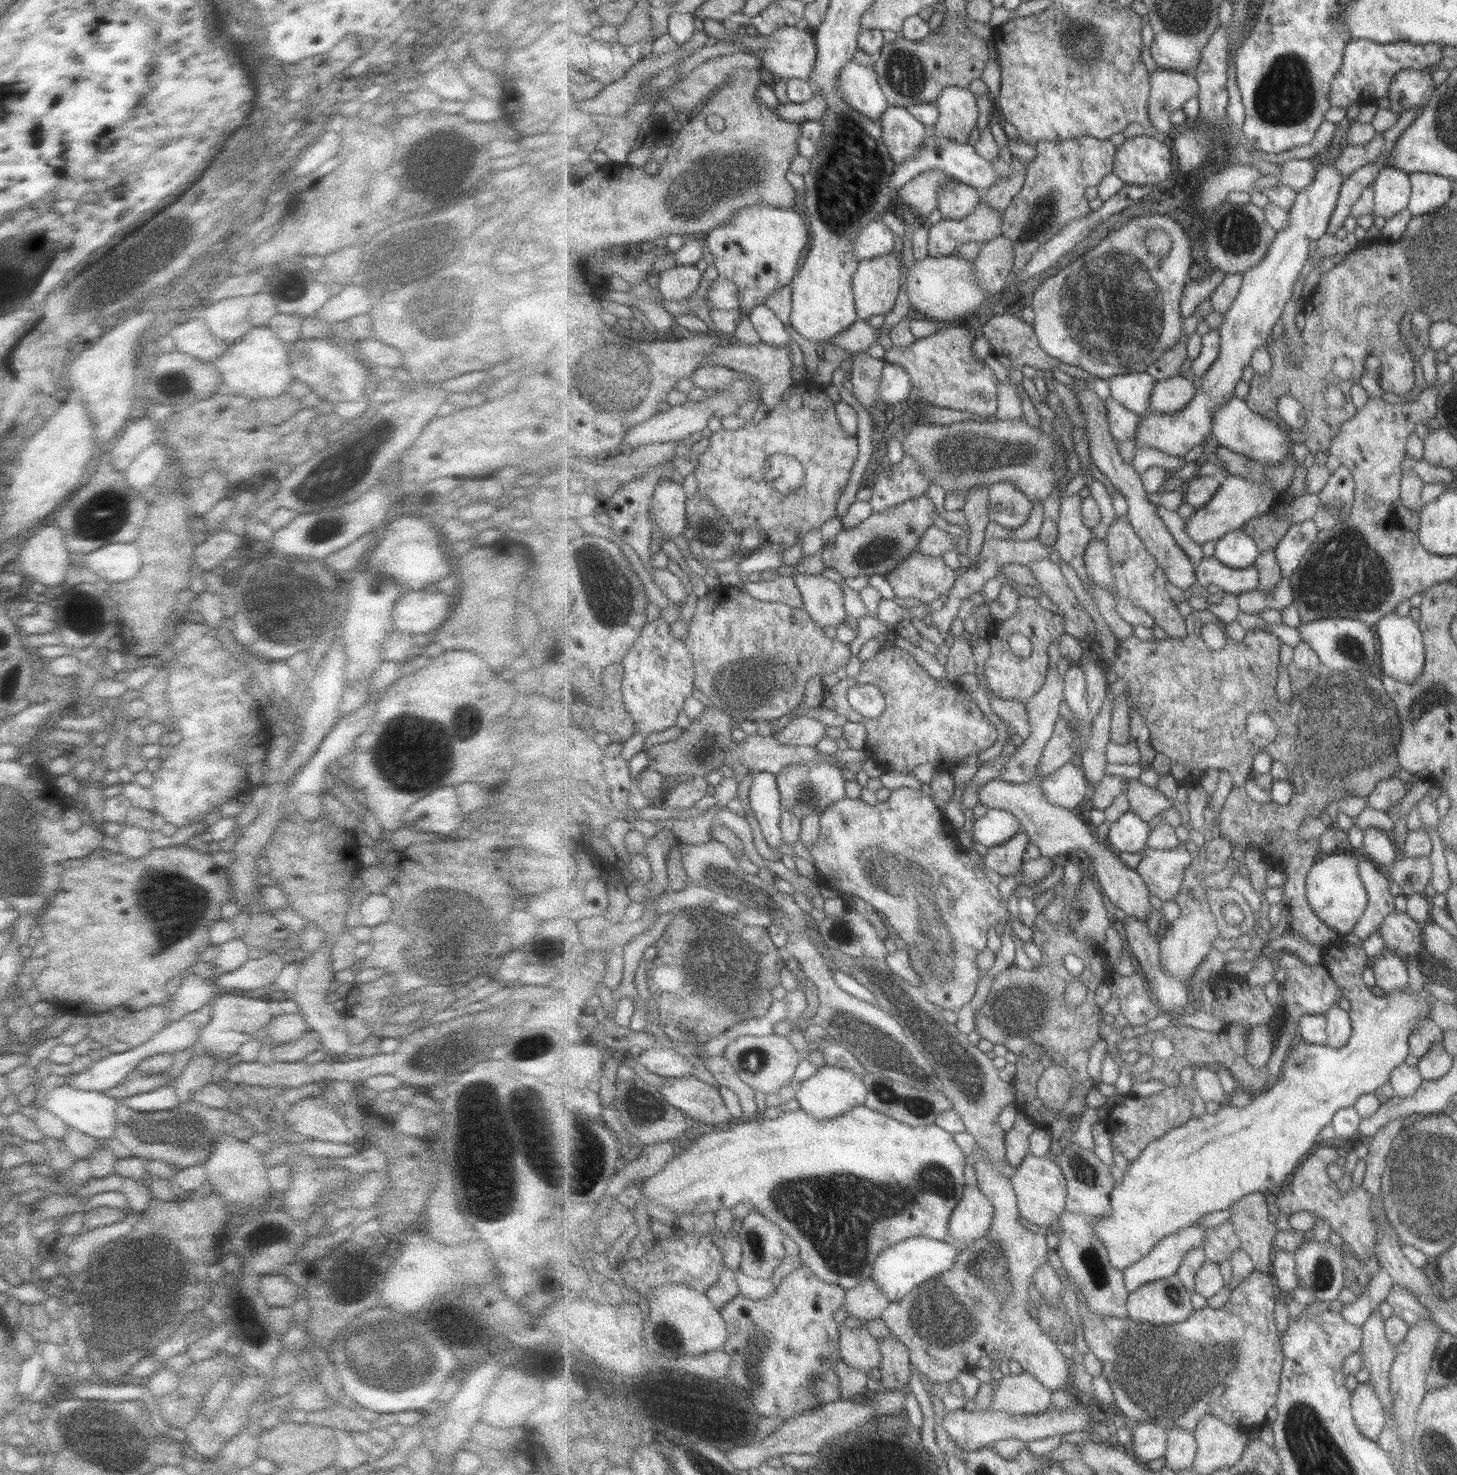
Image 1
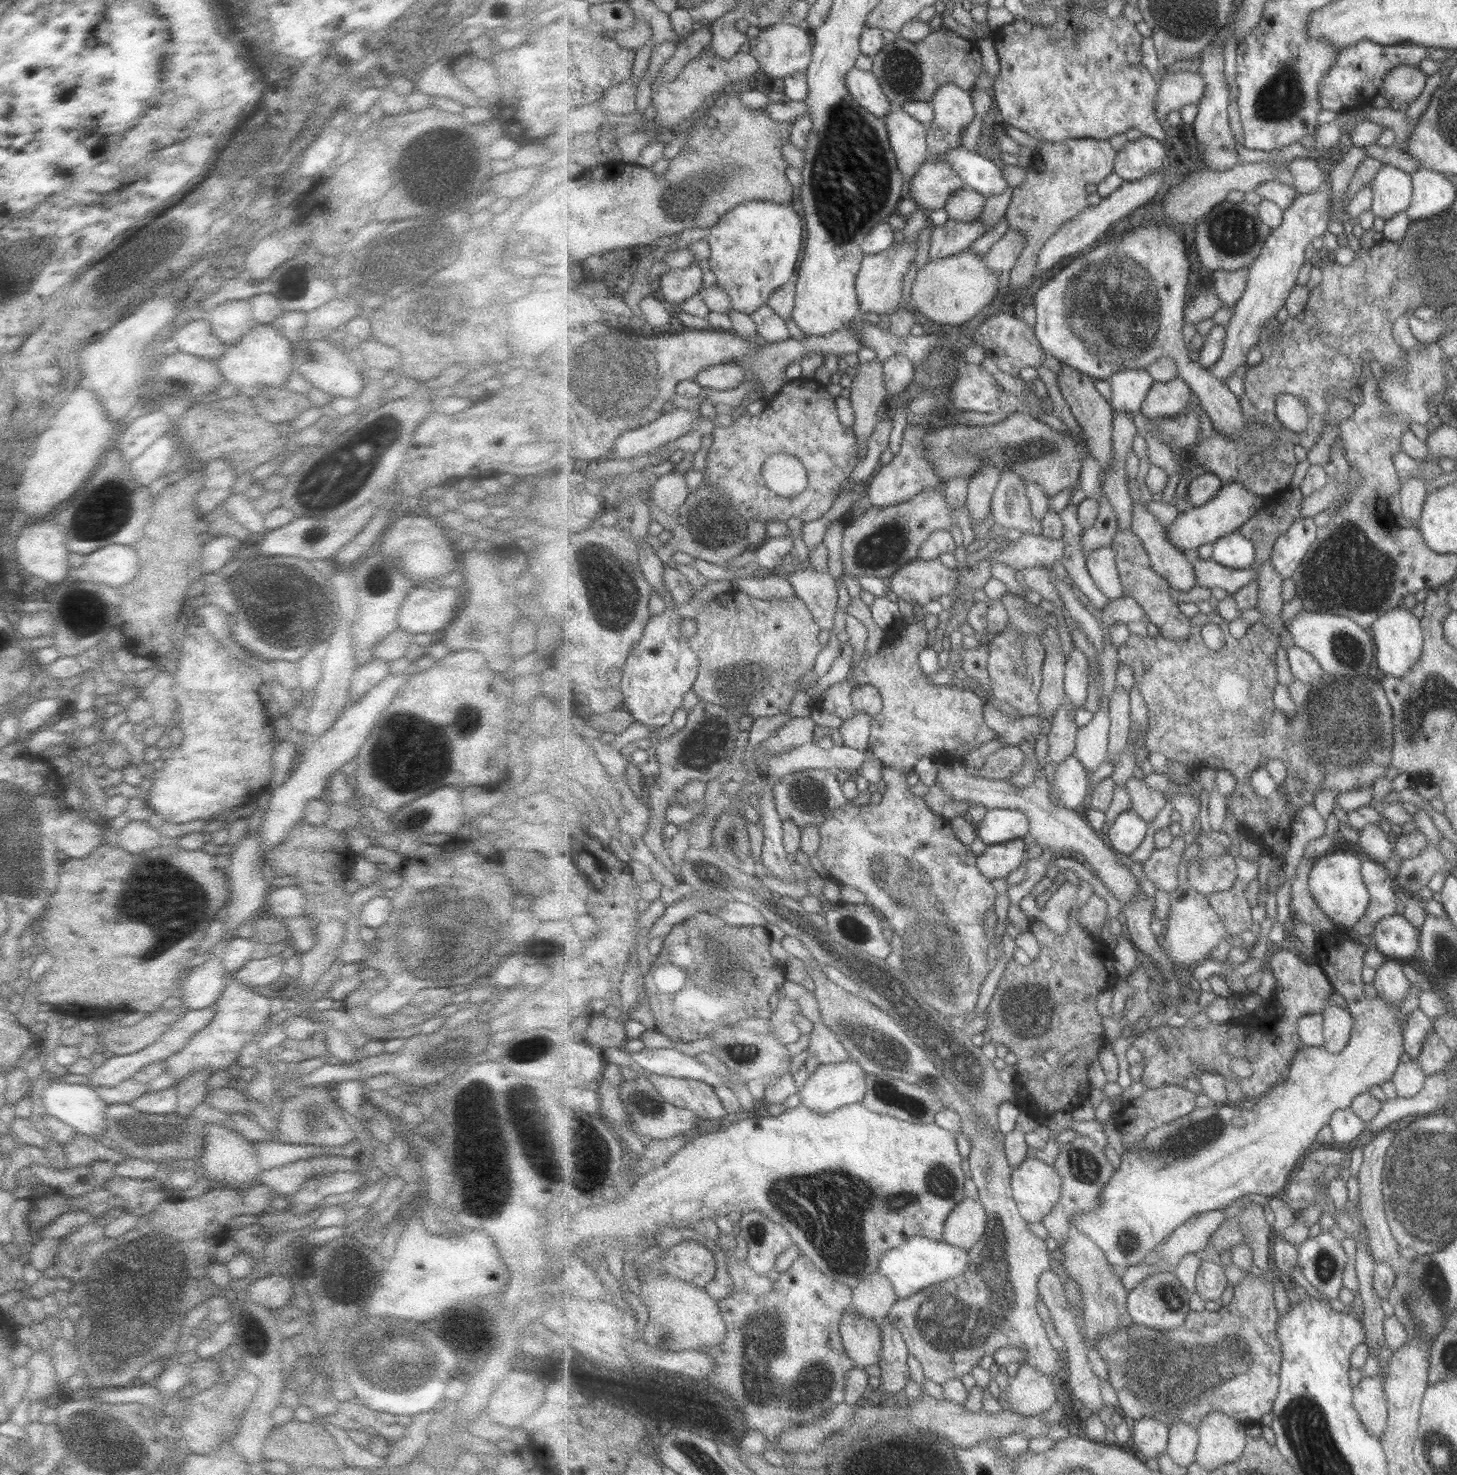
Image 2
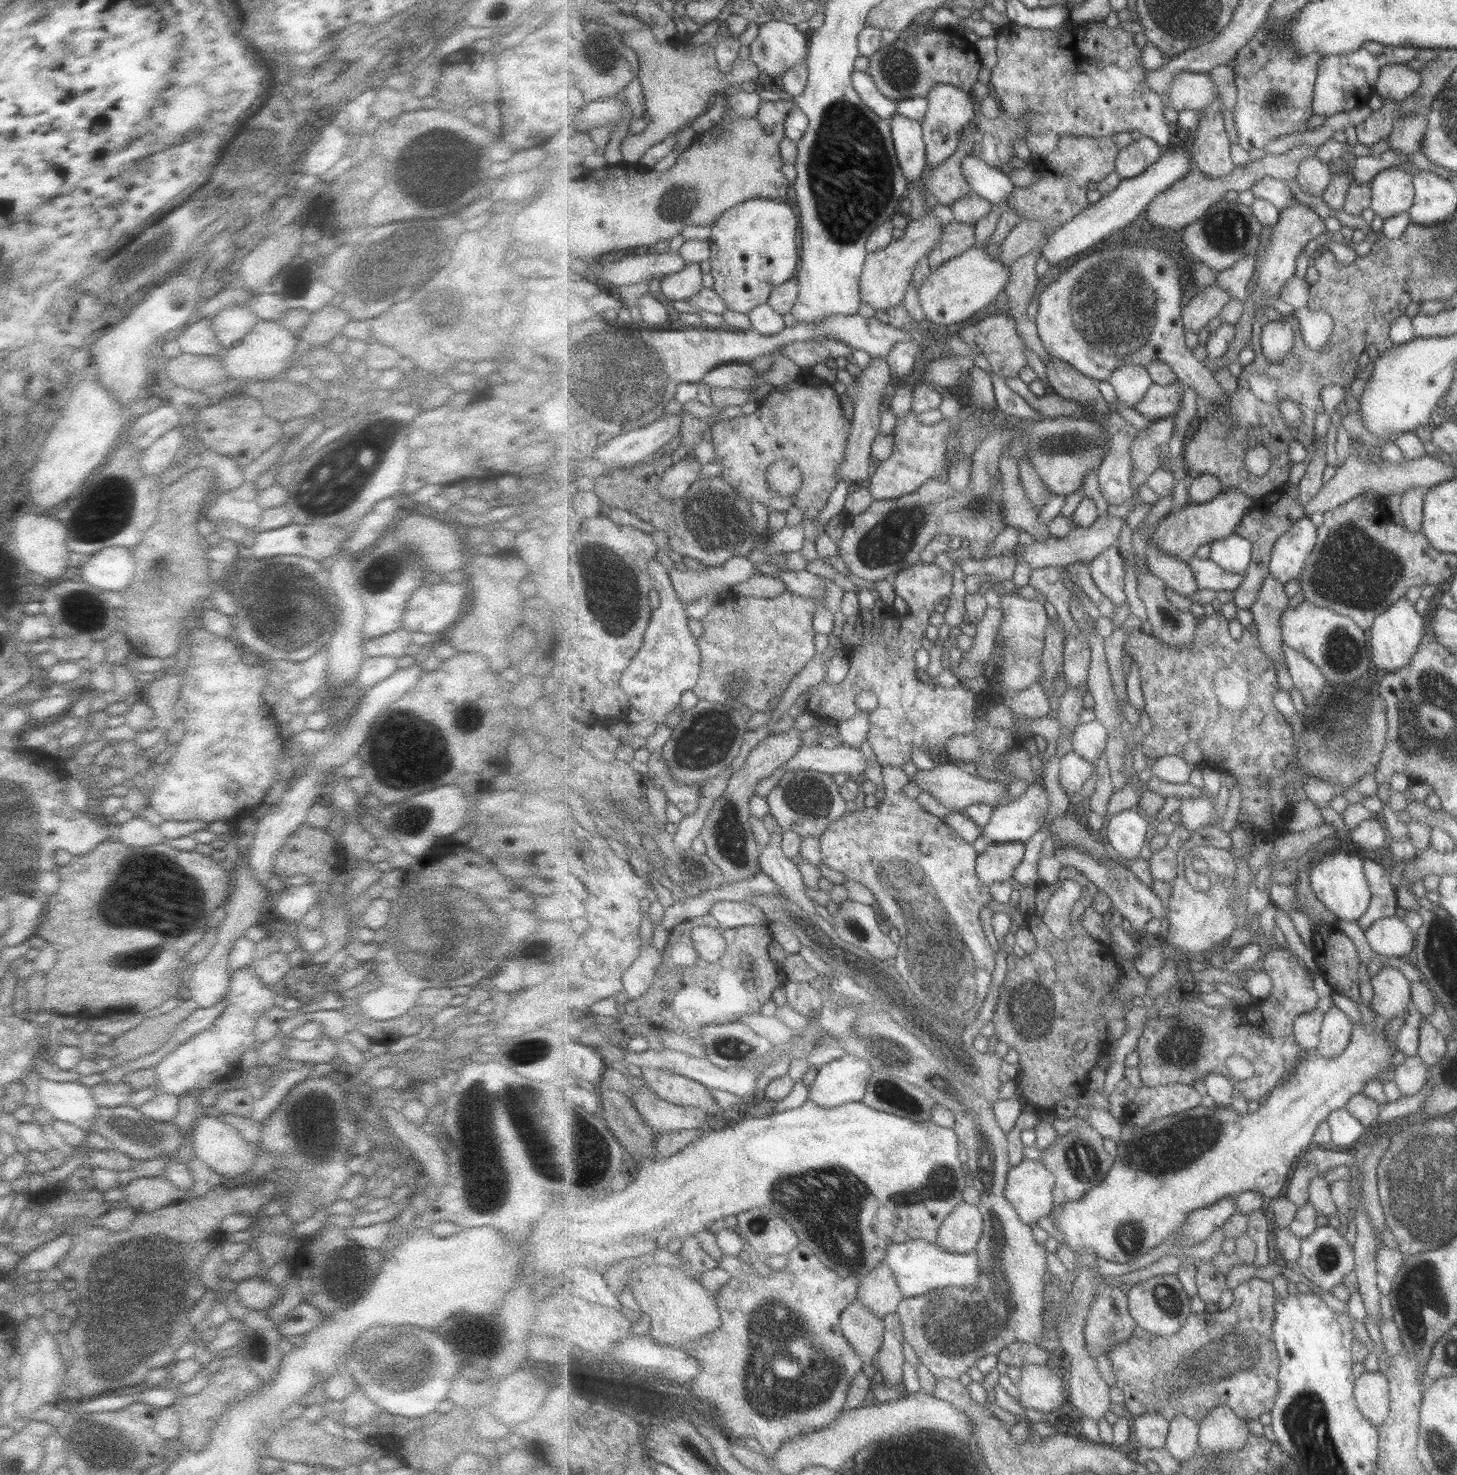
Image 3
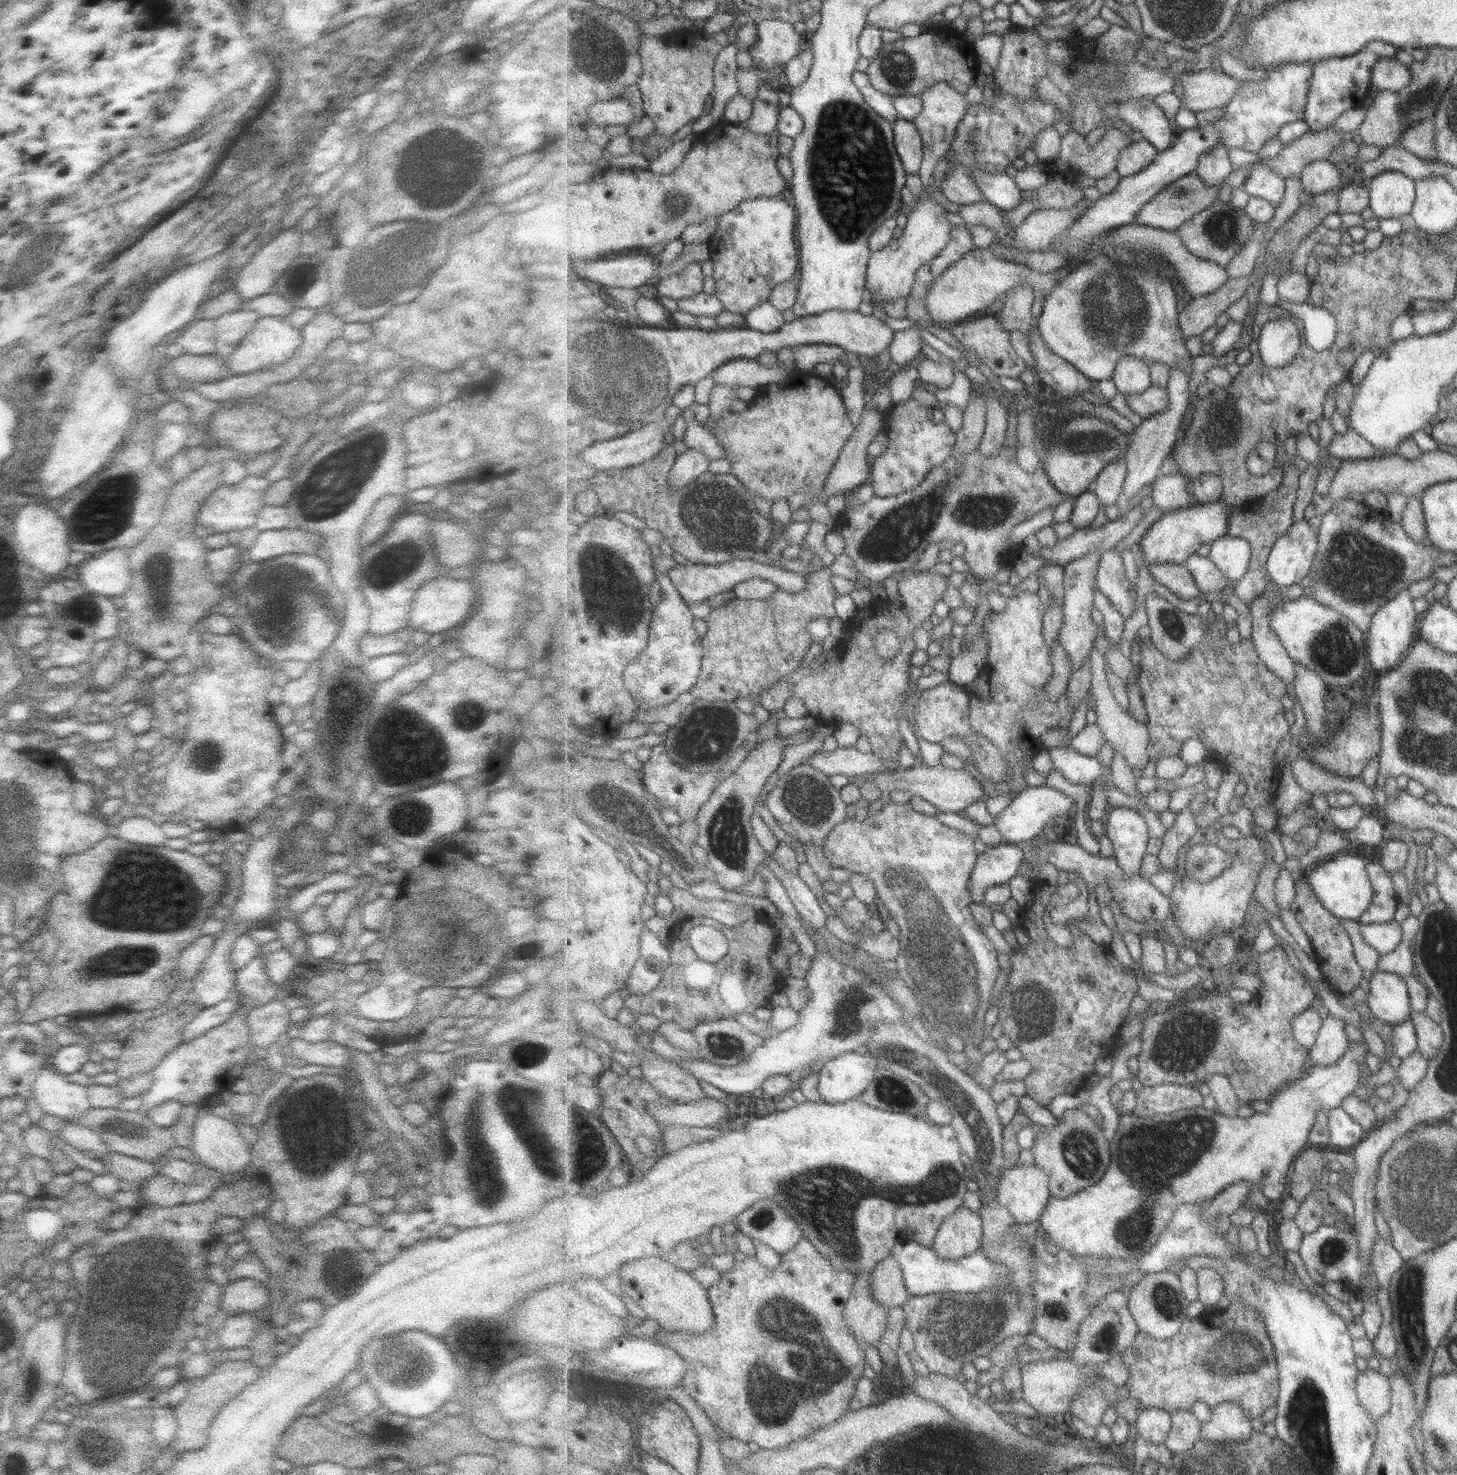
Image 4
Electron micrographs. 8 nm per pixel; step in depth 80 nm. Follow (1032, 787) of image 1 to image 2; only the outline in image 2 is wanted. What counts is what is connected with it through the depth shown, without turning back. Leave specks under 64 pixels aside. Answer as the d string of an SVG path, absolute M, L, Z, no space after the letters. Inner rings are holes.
M955 762L951 766L940 765L938 780L939 787L943 789L947 796L950 796L955 806L961 802L970 802L973 805L981 805L988 810L1022 809L1026 812L1026 817L1030 820L1030 832L1028 840L1036 843L1043 850L1049 850L1056 856L1061 855L1063 850L1068 850L1073 855L1077 855L1088 868L1092 868L1099 875L1102 884L1112 892L1112 895L1121 904L1128 904L1136 898L1139 886L1139 878L1119 862L1116 850L1109 848L1099 831L1096 831L1086 821L1086 817L1081 810L1069 810L1060 804L1053 804L1049 798L1050 784L1047 783L1045 768L1041 762L1039 776L1027 788L1020 789L1010 780L997 780L981 777L979 775L969 775L963 769L962 762Z

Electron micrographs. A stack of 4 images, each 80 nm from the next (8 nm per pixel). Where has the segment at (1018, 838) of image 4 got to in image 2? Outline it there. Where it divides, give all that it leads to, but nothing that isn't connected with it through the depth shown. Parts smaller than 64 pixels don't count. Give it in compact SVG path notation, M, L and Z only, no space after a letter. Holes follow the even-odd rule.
M991 809L977 824L978 838L987 846L1003 844L1017 838L1028 839L1030 820L1022 809Z

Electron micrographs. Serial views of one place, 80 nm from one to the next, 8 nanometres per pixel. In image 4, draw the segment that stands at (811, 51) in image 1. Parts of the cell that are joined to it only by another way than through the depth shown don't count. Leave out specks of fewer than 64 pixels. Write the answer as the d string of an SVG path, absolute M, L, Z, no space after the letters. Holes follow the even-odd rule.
M782 20L758 21L757 38L749 48L753 64L762 70L785 66L801 50L801 33Z

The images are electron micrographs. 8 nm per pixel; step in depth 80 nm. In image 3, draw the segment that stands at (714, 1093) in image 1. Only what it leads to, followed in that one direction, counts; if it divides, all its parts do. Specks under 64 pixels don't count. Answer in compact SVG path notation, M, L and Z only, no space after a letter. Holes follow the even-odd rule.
M647 1068L642 1070L641 1079L666 1102L683 1107L697 1107L704 1112L712 1113L715 1117L723 1116L721 1112L724 1111L711 1096L711 1091L695 1080L675 1072Z

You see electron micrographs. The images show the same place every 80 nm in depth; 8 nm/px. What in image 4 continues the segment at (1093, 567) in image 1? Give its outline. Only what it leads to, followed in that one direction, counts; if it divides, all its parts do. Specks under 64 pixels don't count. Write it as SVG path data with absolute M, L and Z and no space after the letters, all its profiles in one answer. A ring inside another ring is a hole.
M1111 549L1101 557L1096 572L1097 589L1121 612L1125 620L1131 618L1135 610L1134 588L1125 574L1123 558L1117 550Z

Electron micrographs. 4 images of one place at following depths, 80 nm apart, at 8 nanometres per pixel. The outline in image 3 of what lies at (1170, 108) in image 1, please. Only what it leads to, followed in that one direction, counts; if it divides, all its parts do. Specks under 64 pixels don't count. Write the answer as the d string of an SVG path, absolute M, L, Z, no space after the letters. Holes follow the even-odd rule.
M1182 72L1174 78L1172 85L1169 87L1168 94L1164 97L1167 106L1173 108L1179 114L1182 110L1189 109L1203 111L1209 104L1213 104L1213 101L1219 95L1217 93L1217 86L1208 73Z

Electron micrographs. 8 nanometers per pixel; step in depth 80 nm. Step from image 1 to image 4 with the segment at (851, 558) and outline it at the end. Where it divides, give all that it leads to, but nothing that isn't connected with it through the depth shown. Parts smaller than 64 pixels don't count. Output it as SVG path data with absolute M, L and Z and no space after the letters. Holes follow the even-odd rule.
M1007 437L1006 444L996 456L983 456L978 448L968 454L962 464L958 464L953 455L943 466L931 471L917 489L912 488L889 497L874 495L866 504L859 505L856 509L845 509L847 527L842 528L840 533L845 541L844 553L854 559L858 576L879 585L897 572L911 572L927 547L950 540L965 546L962 557L970 566L970 574L983 579L987 584L993 582L993 576L999 569L1005 568L1006 564L1013 564L1017 560L1017 554L1024 550L1023 543L1008 544L1013 528L1045 508L1057 508L1067 498L1044 472L1042 461L1039 463L1040 468L1029 475L1017 464L1015 451L1016 448L1010 448Z

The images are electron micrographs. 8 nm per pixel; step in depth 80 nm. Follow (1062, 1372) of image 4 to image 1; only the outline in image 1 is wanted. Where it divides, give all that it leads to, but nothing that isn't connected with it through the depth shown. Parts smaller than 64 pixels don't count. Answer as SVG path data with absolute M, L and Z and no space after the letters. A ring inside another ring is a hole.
M1027 1371L1017 1375L1003 1376L998 1381L997 1388L993 1391L988 1410L999 1410L1011 1414L1011 1416L1031 1416L1051 1408L1051 1391L1047 1390L1039 1380Z

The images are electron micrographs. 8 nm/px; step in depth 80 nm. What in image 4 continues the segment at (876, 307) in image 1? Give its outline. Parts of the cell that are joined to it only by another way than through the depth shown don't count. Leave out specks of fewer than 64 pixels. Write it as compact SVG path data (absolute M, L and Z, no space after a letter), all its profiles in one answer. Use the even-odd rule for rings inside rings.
M923 190L917 200L916 209L913 212L907 212L907 223L902 235L883 250L875 251L871 256L867 269L867 294L872 294L876 300L893 302L910 296L918 270L930 265L951 242L950 232L953 226L949 226L943 205L934 199Z

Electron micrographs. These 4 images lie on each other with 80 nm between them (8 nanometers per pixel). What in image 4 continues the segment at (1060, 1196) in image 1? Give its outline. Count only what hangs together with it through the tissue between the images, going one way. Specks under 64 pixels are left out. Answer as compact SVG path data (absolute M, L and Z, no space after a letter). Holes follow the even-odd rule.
M1036 1164L1009 1165L996 1193L999 1206L1007 1208L1015 1222L1029 1224L1039 1221L1052 1197L1049 1173Z

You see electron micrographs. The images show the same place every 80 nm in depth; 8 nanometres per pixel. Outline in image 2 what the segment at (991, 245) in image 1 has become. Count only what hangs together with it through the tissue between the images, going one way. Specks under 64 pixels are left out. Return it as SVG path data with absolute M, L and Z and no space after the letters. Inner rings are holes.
M1009 230L999 242L993 244L993 248L987 252L987 265L990 270L997 273L1000 288L1005 289L1010 284L1012 268L1018 263L1019 256L1023 254L1027 239L1018 230Z

